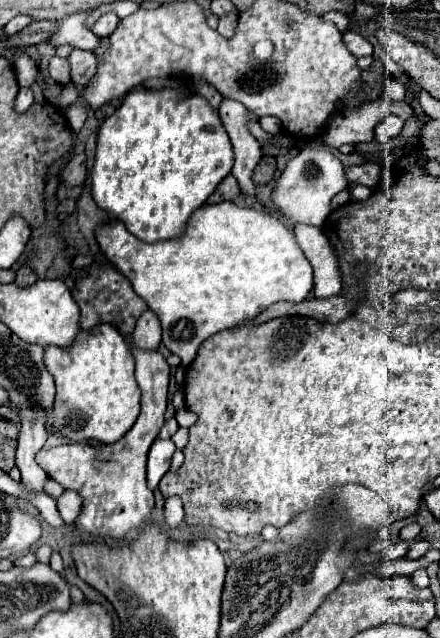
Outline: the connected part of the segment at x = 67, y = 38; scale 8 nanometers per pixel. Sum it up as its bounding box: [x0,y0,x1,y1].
[48,11,102,51]

